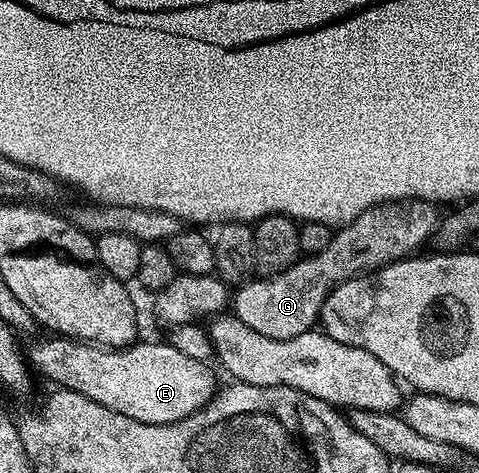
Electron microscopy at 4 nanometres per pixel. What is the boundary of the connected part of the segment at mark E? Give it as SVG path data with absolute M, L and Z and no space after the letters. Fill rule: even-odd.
M60 335L50 337L53 338L49 342L35 342L30 347L29 353L27 349L27 357L32 368L36 372L38 369L39 372L46 373L51 380L57 381L53 383L58 386L75 389L85 397L98 401L103 407L112 409L114 413L130 417L132 421L148 425L166 425L172 421L182 421L184 417L205 408L213 400L215 390L218 388L217 381L206 362L191 359L191 355L183 355L183 351L168 343L160 345L157 341L142 340L140 343L126 345L123 349L110 349L92 343L82 343L76 339L66 339Z

